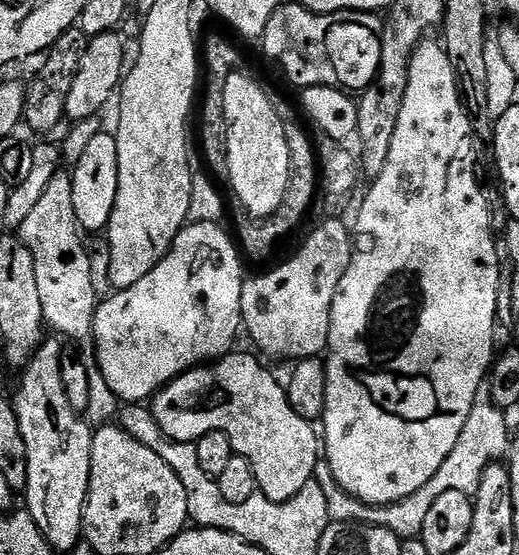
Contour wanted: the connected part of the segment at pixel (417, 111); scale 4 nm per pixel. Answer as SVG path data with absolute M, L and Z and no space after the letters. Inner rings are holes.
M427 38L418 45L414 57L410 59L410 69L406 71L408 86L404 90L404 102L400 106L400 118L392 134L392 146L384 170L373 177L369 192L360 213L360 220L352 233L352 251L350 265L340 282L338 292L330 311L330 343L325 357L328 390L326 391L326 409L320 421L320 432L324 437L324 459L330 463L336 482L348 495L355 496L365 504L395 504L420 490L440 466L444 458L452 454L464 422L472 410L474 400L483 391L484 381L492 368L496 356L494 348L494 328L498 319L496 310L496 290L500 286L500 266L496 266L496 234L490 228L488 202L484 202L482 189L478 187L476 171L476 137L470 127L470 119L462 109L462 100L458 96L456 74L448 54L437 39Z

